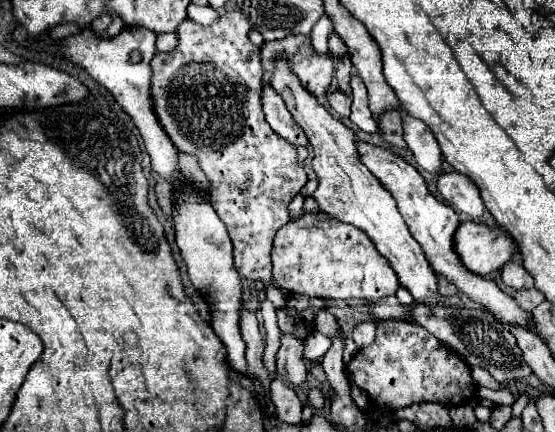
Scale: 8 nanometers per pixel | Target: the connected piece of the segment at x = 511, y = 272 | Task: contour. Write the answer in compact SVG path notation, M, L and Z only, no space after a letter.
M509 262L503 266L501 270L501 278L507 286L515 288L515 290L521 290L521 288L533 288L533 278L529 272L525 272L523 264L515 264L515 262Z

